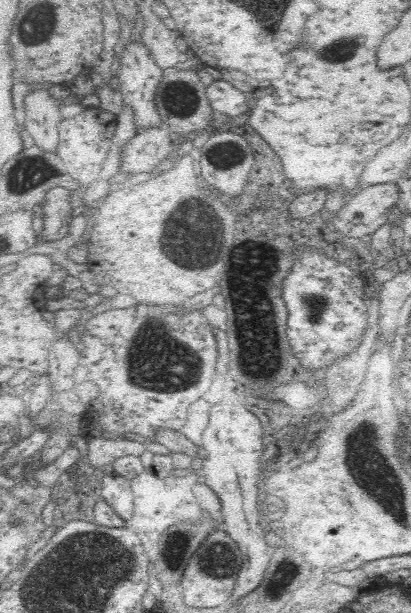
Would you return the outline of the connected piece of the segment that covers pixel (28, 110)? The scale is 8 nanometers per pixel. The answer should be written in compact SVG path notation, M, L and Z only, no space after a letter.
M30 90L20 113L22 128L34 139L34 144L42 149L56 152L59 133L60 103L46 90Z

